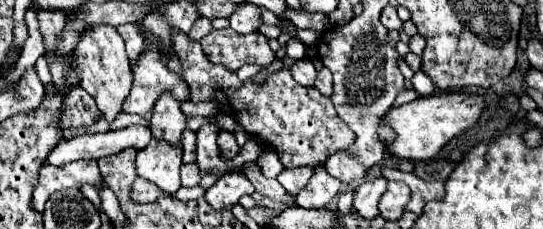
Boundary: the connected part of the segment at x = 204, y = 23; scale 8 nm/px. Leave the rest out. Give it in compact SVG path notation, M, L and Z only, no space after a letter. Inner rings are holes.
M199 17L199 19L195 21L195 25L193 25L193 29L191 29L187 35L189 35L193 41L201 41L211 29L213 29L213 27L211 27L211 21Z

